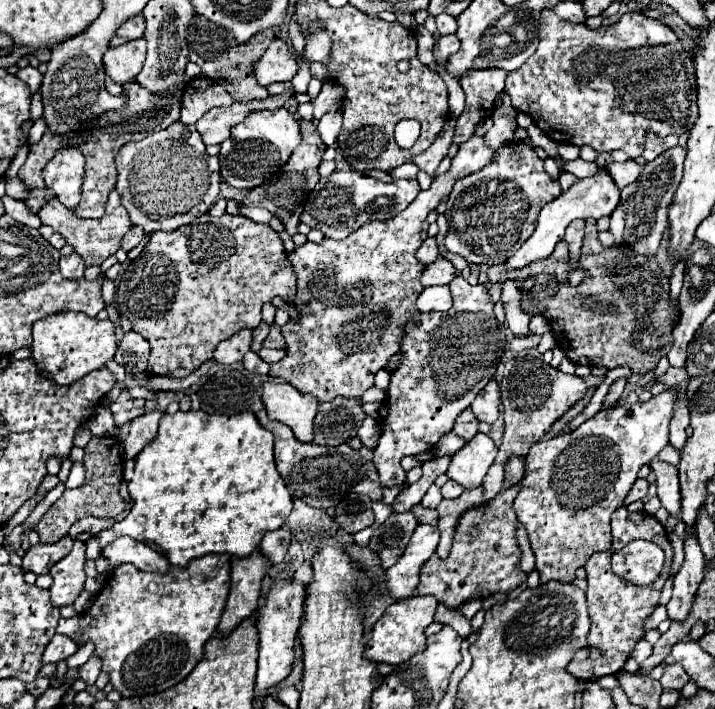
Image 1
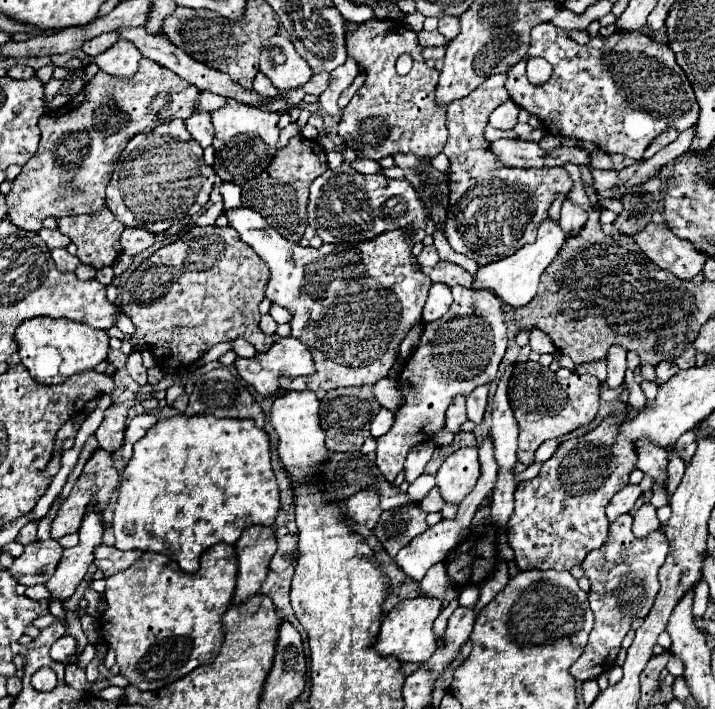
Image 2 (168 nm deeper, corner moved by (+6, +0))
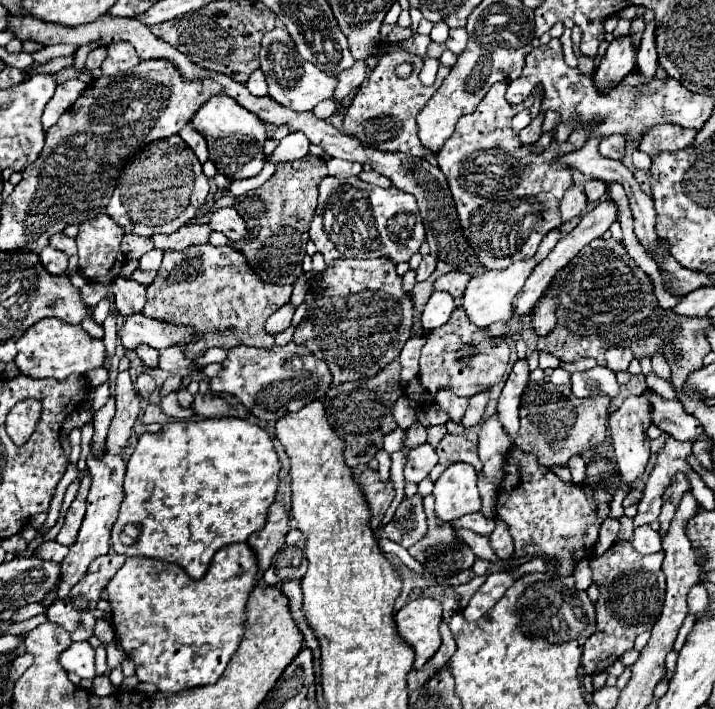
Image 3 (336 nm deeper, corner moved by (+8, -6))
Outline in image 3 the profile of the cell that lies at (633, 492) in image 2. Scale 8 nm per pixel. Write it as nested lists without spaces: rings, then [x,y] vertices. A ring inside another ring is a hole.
[[[605,518],[603,524],[601,524],[601,532],[599,532],[599,546],[597,546],[597,554],[605,552],[615,540],[617,540],[617,534],[619,534],[619,520],[617,518]]]

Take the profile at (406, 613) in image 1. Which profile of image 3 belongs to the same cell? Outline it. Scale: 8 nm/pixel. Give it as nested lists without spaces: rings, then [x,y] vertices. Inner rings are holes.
[[[419,598],[395,614],[397,632],[415,650],[415,668],[421,668],[441,646],[439,622],[443,606],[433,598]]]

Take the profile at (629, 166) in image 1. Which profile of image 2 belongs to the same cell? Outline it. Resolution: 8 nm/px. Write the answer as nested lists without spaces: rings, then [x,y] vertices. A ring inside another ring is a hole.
[[[591,168],[591,174],[593,174],[593,188],[597,192],[611,190],[619,182],[619,172],[617,170],[595,170],[595,168]]]

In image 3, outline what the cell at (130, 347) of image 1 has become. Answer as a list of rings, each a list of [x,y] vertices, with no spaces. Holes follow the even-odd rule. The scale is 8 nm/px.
[[[147,372],[139,374],[139,376],[137,376],[137,380],[135,380],[133,384],[135,384],[135,390],[137,390],[137,394],[139,394],[141,398],[149,398],[149,394],[157,388],[157,386],[155,386],[153,376],[149,376]]]

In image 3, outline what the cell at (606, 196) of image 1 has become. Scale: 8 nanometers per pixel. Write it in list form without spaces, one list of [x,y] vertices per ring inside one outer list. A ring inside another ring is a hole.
[[[535,258],[529,260],[519,260],[503,270],[487,270],[481,276],[473,276],[465,288],[461,306],[465,308],[469,320],[475,326],[489,326],[493,322],[507,322],[509,318],[515,316],[515,308],[513,308],[513,298],[517,296],[517,292],[523,288],[525,280],[529,278],[529,274],[533,272],[533,268],[537,266]]]

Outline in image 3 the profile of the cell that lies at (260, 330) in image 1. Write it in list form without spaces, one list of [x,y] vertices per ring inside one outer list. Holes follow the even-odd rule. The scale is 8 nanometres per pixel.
[[[283,306],[281,310],[273,312],[273,314],[269,316],[269,320],[265,322],[265,330],[267,330],[267,334],[275,336],[275,334],[283,332],[285,328],[289,328],[291,318],[293,318],[293,312],[295,312],[295,310],[293,310],[291,306]]]

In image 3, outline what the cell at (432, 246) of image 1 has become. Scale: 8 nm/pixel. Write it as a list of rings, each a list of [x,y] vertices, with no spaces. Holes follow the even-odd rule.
[[[431,254],[423,256],[423,260],[421,260],[419,268],[417,268],[417,282],[427,280],[433,274],[433,270],[435,270],[435,258]]]

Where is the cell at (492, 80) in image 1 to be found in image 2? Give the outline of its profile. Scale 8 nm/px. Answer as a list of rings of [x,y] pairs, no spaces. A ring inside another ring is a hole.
[[[495,74],[473,90],[469,98],[457,100],[447,108],[449,140],[443,154],[449,158],[451,206],[445,236],[455,252],[473,258],[479,266],[507,258],[525,244],[533,244],[537,228],[547,218],[553,200],[567,196],[569,188],[573,188],[571,176],[561,168],[545,168],[541,176],[535,176],[537,168],[509,168],[491,154],[489,140],[485,140],[483,132],[491,112],[507,100],[505,74]],[[523,170],[533,172],[533,176],[523,176]]]

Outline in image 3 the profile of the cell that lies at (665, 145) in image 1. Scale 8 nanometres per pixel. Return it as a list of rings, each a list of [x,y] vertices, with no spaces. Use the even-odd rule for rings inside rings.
[[[671,124],[655,126],[655,130],[651,130],[651,134],[643,138],[643,142],[639,142],[639,150],[649,154],[651,158],[655,158],[655,154],[661,152],[683,150],[687,144],[691,144],[695,134],[697,134],[695,130],[687,130],[681,126],[671,126]]]

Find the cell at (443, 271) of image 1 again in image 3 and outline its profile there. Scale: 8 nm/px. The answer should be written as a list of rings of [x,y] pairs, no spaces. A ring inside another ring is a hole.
[[[455,270],[455,272],[449,272],[449,274],[439,276],[439,278],[433,282],[433,288],[435,288],[435,290],[445,290],[445,292],[449,292],[449,294],[457,300],[457,298],[463,296],[463,290],[465,290],[465,286],[467,286],[469,280],[471,280],[469,274]]]

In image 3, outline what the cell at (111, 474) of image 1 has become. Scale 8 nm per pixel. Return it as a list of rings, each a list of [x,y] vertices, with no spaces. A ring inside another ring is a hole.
[[[87,474],[83,480],[81,480],[81,486],[79,486],[79,492],[71,504],[71,508],[67,510],[67,516],[65,516],[65,524],[61,528],[61,532],[57,534],[57,542],[59,544],[65,544],[65,546],[71,546],[77,538],[77,532],[79,532],[79,526],[81,526],[81,520],[85,516],[85,500],[87,500],[87,492],[89,492],[89,486],[91,486],[91,476]]]

